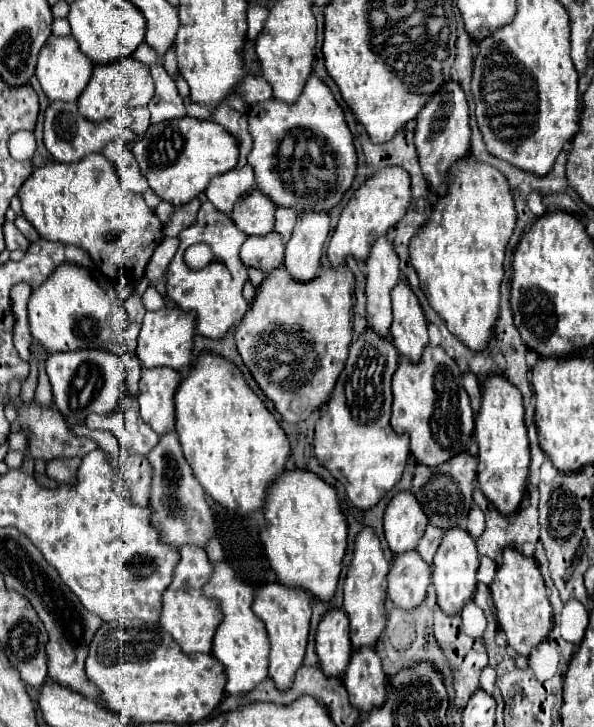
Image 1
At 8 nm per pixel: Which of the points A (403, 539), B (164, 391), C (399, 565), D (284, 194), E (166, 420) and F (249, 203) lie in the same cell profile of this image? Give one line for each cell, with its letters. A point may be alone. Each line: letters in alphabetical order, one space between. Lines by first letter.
A
B E
C
D
F

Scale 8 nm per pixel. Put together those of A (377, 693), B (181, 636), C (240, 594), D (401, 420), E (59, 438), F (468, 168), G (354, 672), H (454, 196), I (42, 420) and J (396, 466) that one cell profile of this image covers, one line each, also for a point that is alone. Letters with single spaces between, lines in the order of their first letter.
A G
B
C
D
E I
F H
J

